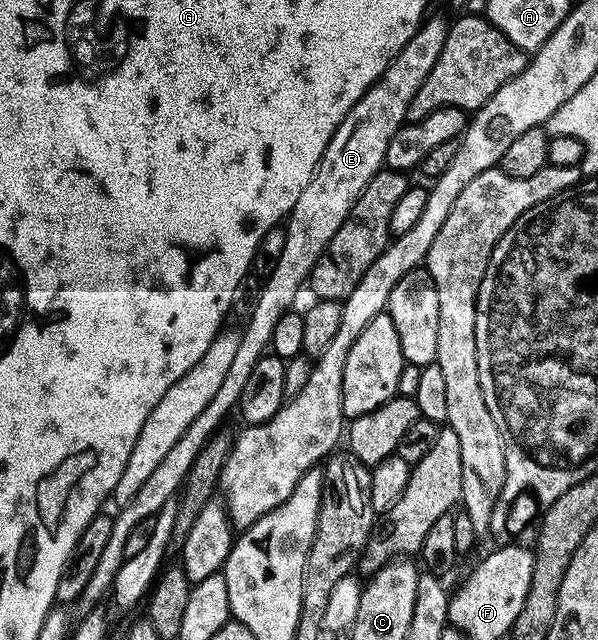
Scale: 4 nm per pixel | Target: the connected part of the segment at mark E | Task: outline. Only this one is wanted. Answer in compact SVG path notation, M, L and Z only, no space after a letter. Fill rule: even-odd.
M427 17L418 30L400 48L400 52L392 60L392 64L370 85L368 92L348 112L348 116L338 125L338 131L332 136L324 156L320 160L314 179L300 192L300 200L292 208L292 212L285 219L286 239L284 252L280 252L280 260L265 275L261 283L261 290L255 302L254 311L251 312L246 327L240 330L240 348L236 348L236 356L232 360L232 368L228 368L224 376L224 384L220 384L220 392L208 400L204 412L192 420L188 432L176 440L172 452L156 464L152 476L140 484L136 496L131 502L121 507L119 514L113 515L112 536L104 552L100 552L100 561L92 572L92 577L85 584L79 597L74 603L75 615L82 617L88 612L97 609L104 594L111 591L116 572L120 572L124 556L124 540L133 530L143 525L145 518L150 518L170 497L181 491L183 483L192 468L196 456L213 434L223 425L222 420L237 407L240 396L244 392L244 384L248 384L248 376L252 376L252 368L270 350L272 328L276 328L276 320L284 316L287 310L295 305L298 298L298 289L307 285L312 268L316 260L326 252L326 246L336 236L336 228L344 224L348 212L352 212L352 204L364 192L364 188L383 169L388 140L406 122L408 104L412 104L412 96L420 92L420 84L428 80L428 72L432 72L432 64L440 60L440 48L444 48L444 40L450 31L450 22L447 19Z

